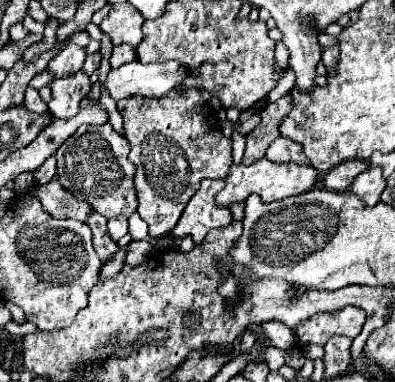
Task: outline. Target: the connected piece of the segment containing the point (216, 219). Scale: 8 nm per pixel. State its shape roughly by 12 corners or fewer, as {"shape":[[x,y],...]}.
{"shape":[[202,179],[182,219],[160,249],[190,235],[200,245],[214,227],[232,221],[228,207],[216,205],[224,179]]}

